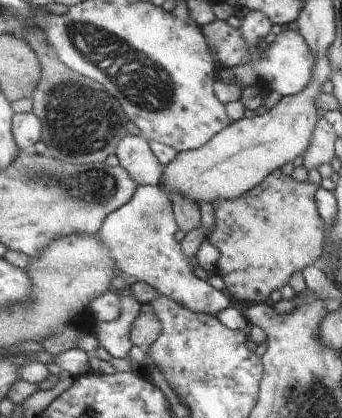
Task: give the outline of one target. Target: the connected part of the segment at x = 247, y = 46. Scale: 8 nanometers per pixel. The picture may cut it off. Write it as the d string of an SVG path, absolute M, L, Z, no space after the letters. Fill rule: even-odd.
M217 17L209 24L203 25L202 29L217 64L233 69L249 63L259 74L257 88L267 87L269 91L275 90L282 96L292 98L301 93L313 79L316 59L299 31L280 32L275 40L267 45L267 48L261 49L244 38L241 27L231 27L227 21Z

